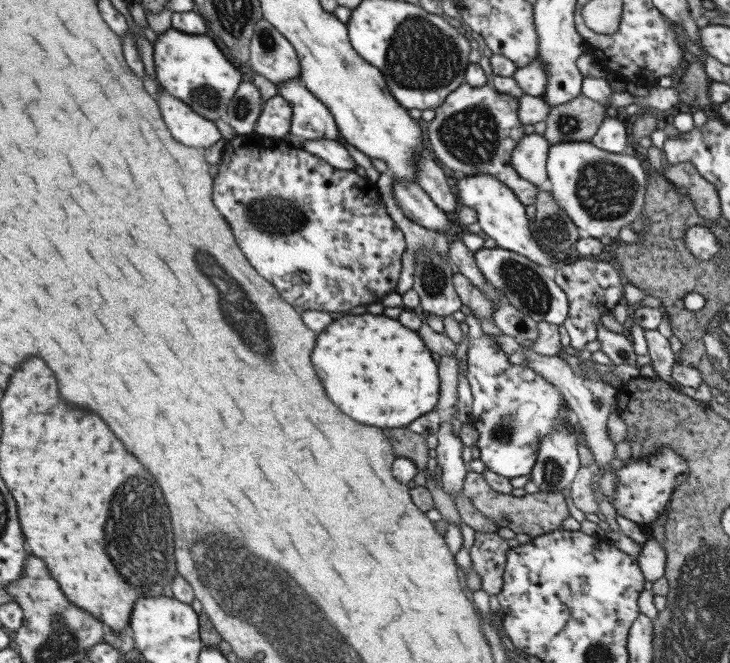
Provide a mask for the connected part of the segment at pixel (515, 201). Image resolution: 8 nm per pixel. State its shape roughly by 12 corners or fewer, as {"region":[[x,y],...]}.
{"region":[[493,176],[451,182],[484,238],[544,268],[525,206]]}

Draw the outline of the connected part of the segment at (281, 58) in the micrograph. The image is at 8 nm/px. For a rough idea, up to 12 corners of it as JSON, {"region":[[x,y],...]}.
{"region":[[254,24],[248,67],[274,85],[299,78],[291,44]]}

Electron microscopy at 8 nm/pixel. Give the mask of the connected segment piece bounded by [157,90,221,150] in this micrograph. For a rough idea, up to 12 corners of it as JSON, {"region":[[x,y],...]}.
{"region":[[163,90],[157,98],[173,140],[199,150],[221,135]]}

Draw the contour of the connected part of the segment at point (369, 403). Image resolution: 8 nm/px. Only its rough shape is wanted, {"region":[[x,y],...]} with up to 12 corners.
{"region":[[333,320],[311,364],[359,424],[407,427],[438,401],[416,331]]}

